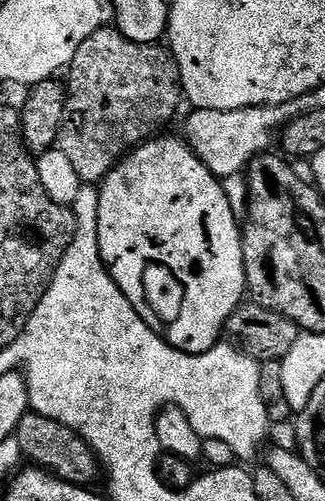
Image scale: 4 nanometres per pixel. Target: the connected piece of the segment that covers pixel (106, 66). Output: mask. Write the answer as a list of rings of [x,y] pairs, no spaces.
[[[103,27],[88,35],[70,60],[69,73],[70,81],[65,82],[66,110],[56,147],[68,155],[72,167],[76,167],[76,175],[80,175],[84,183],[101,183],[126,154],[159,136],[165,130],[162,128],[173,119],[178,104],[184,101],[182,76],[169,48],[162,43],[132,43],[117,27]]]

